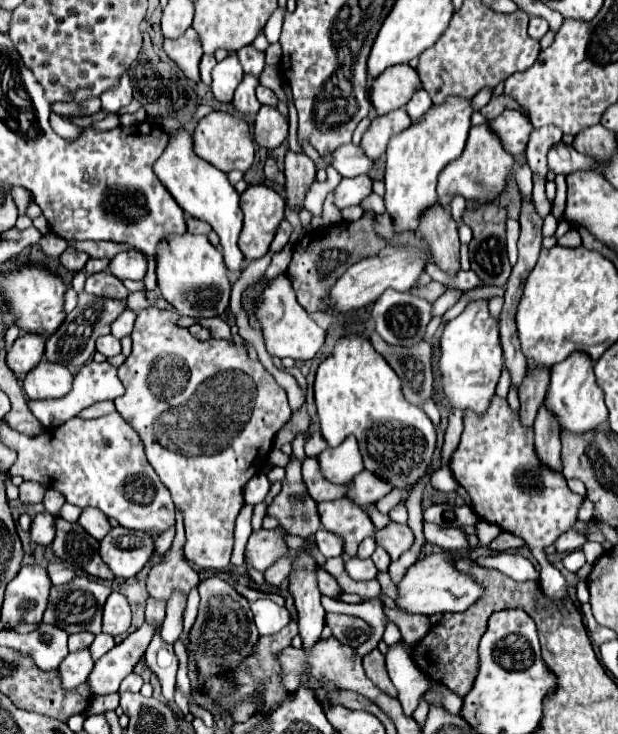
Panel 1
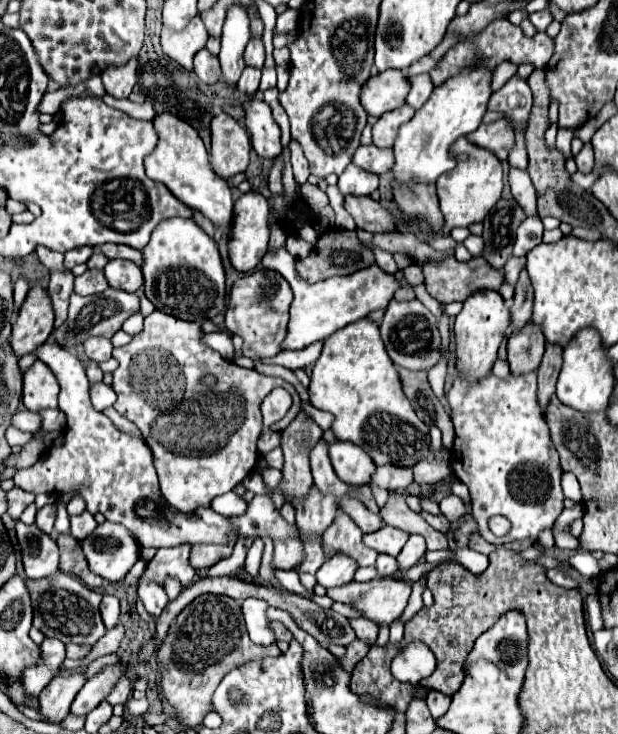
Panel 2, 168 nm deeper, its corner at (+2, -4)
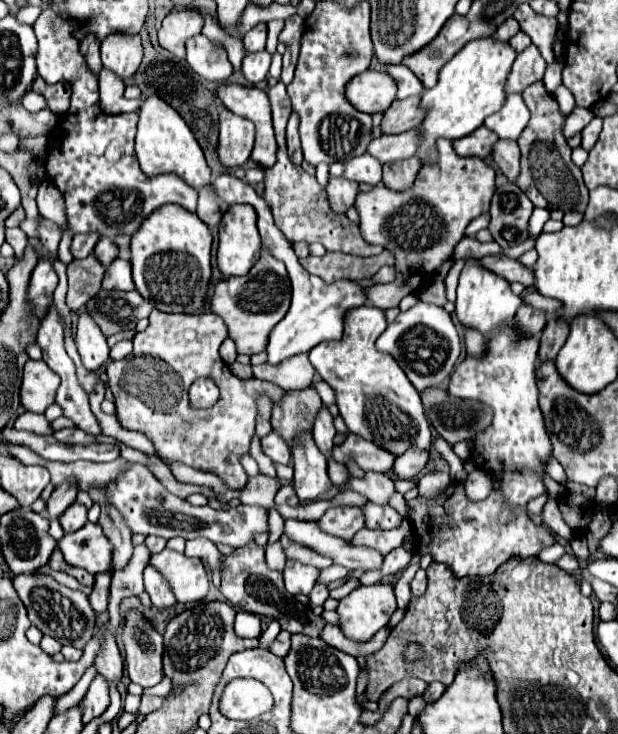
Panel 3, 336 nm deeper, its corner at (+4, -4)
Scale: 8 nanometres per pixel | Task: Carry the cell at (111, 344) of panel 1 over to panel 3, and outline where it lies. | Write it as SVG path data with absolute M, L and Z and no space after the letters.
M85 307L79 313L75 343L81 355L81 361L89 371L99 371L109 361L109 347L107 347L105 335L97 327L97 323L89 317Z

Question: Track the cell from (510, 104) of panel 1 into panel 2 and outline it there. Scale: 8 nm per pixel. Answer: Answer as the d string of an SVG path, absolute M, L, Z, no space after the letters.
M511 77L489 99L489 111L497 111L497 113L511 117L517 123L517 127L521 129L523 135L527 131L531 107L533 107L531 89L529 89L525 79L517 79L517 77Z

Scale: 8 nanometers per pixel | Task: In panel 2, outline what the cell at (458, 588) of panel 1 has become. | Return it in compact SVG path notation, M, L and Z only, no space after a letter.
M377 577L367 583L351 581L341 587L331 587L327 595L333 601L357 607L365 619L377 625L389 625L403 615L411 597L411 585L405 579Z

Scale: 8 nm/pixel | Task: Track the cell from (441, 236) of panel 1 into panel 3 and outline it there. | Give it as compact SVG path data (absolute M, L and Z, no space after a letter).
M417 157L385 163L383 165L383 183L393 191L403 191L409 185L413 185L419 169L421 169L421 161Z

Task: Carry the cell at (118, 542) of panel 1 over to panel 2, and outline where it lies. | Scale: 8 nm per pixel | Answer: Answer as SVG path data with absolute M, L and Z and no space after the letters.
M109 521L99 525L91 537L83 539L81 547L89 569L113 583L121 581L139 559L137 539L123 525Z

